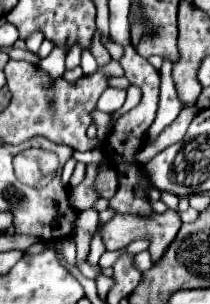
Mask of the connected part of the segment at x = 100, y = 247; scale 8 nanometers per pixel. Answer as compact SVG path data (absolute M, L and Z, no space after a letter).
M99 224L90 244L90 253L88 255L87 261L88 264L92 266L98 265L101 255L106 251L102 239L100 237L101 227L102 225Z

